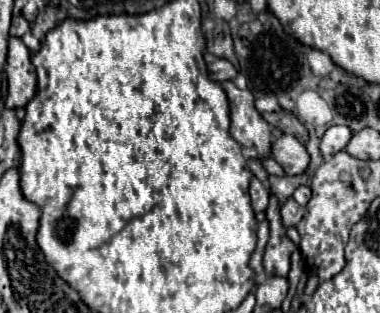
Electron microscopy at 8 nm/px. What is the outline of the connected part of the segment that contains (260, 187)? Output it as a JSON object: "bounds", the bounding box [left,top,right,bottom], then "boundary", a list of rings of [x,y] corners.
{"bounds":[251,177,269,213],"boundary":[[[257,177],[251,179],[251,205],[255,213],[263,213],[269,205],[269,191]]]}

